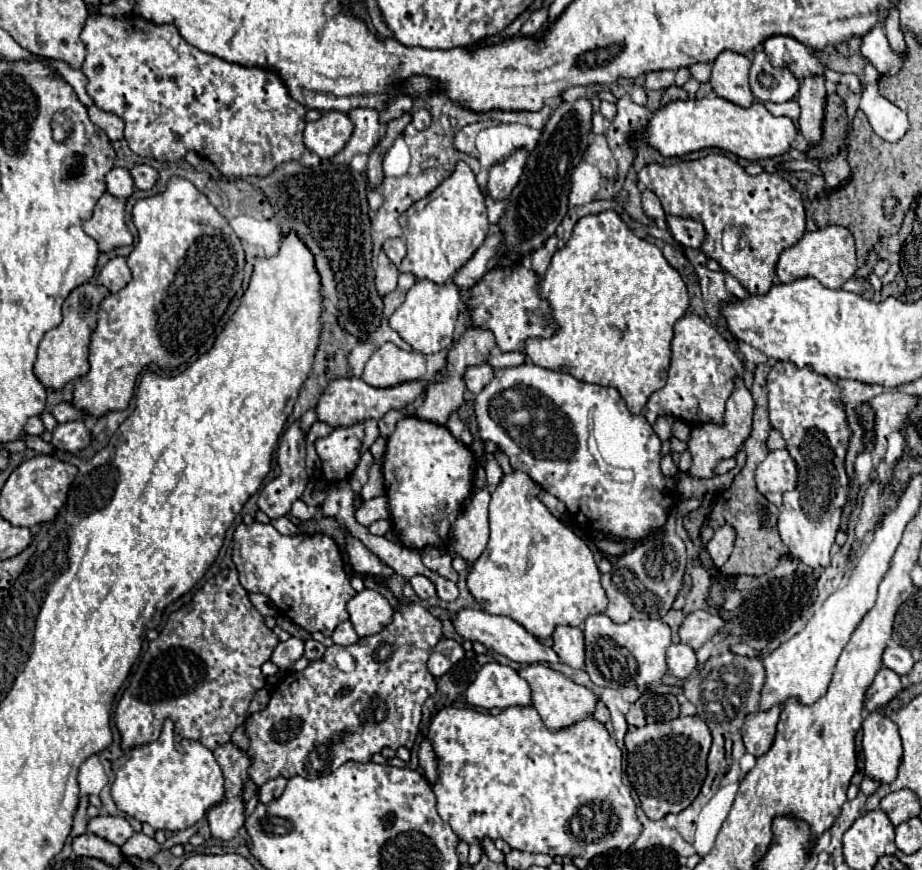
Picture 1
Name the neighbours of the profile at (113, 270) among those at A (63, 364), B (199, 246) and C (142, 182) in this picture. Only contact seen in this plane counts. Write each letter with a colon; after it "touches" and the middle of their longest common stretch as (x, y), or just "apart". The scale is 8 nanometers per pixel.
A: touches (102, 285)
B: touches (130, 279)
C: apart

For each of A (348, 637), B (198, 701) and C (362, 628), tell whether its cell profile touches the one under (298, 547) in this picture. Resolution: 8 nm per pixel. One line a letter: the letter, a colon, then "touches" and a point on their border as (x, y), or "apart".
A: touches (339, 624)
B: touches (240, 581)
C: touches (346, 605)

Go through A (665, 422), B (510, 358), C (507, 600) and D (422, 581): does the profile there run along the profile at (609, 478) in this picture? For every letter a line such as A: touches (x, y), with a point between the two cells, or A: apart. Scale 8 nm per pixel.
A: touches (655, 434)
B: touches (510, 366)
C: touches (530, 476)
D: apart

